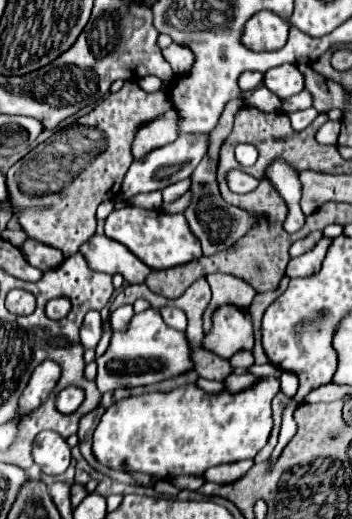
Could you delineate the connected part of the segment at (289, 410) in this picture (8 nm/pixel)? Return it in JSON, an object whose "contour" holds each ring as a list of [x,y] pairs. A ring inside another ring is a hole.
{"contour":[[[289,402],[289,404],[285,406],[285,410],[283,410],[283,422],[281,422],[279,440],[277,440],[277,446],[275,446],[275,450],[273,450],[271,458],[269,458],[269,463],[273,463],[277,460],[277,456],[279,456],[281,450],[285,448],[287,440],[293,438],[293,434],[295,434],[295,430],[297,430],[297,424],[295,424],[295,420],[293,420],[293,412],[295,412],[295,408],[297,408],[297,404],[295,404],[295,402]]]}

